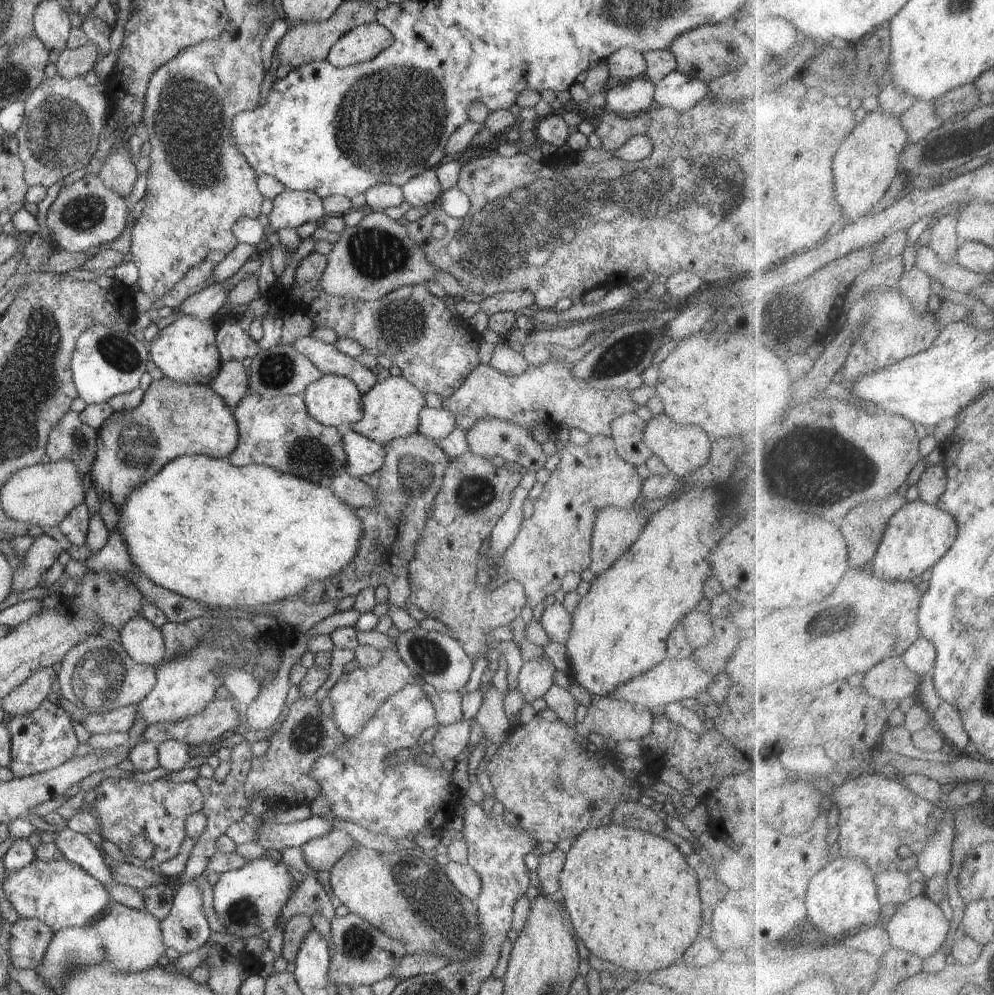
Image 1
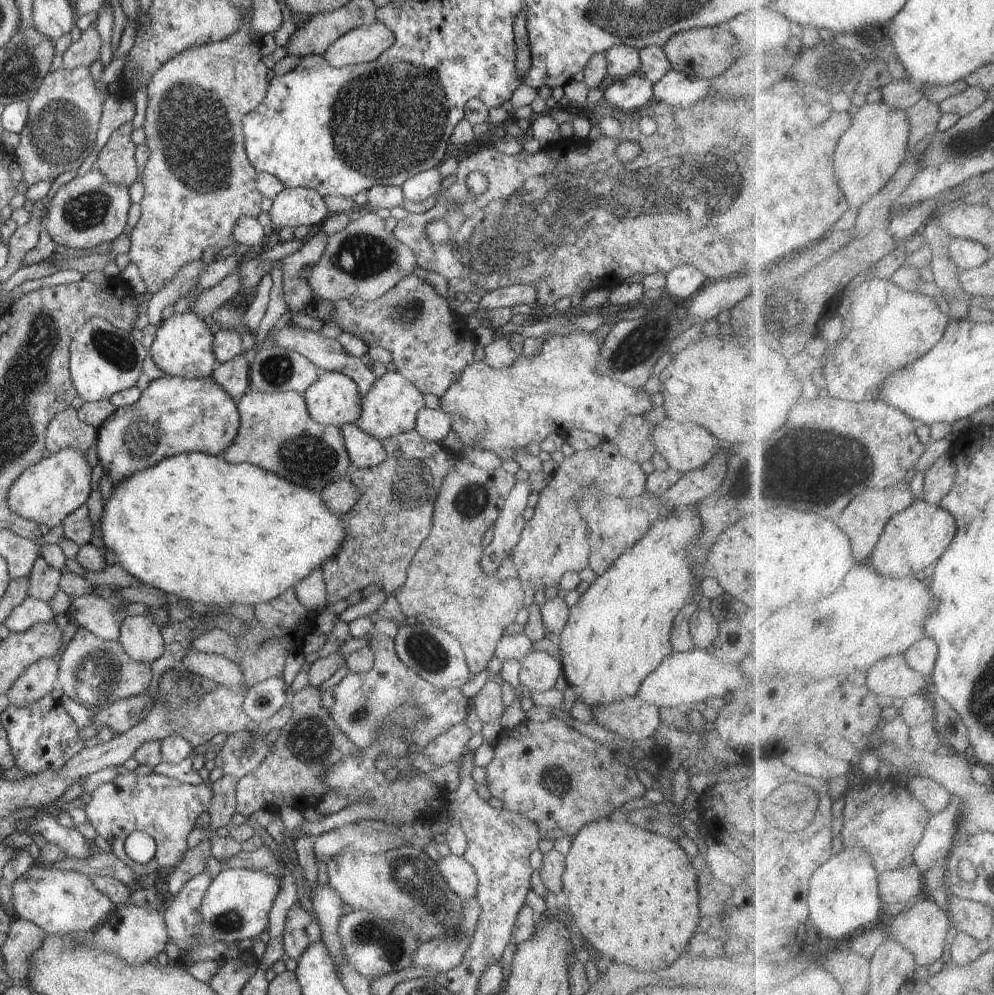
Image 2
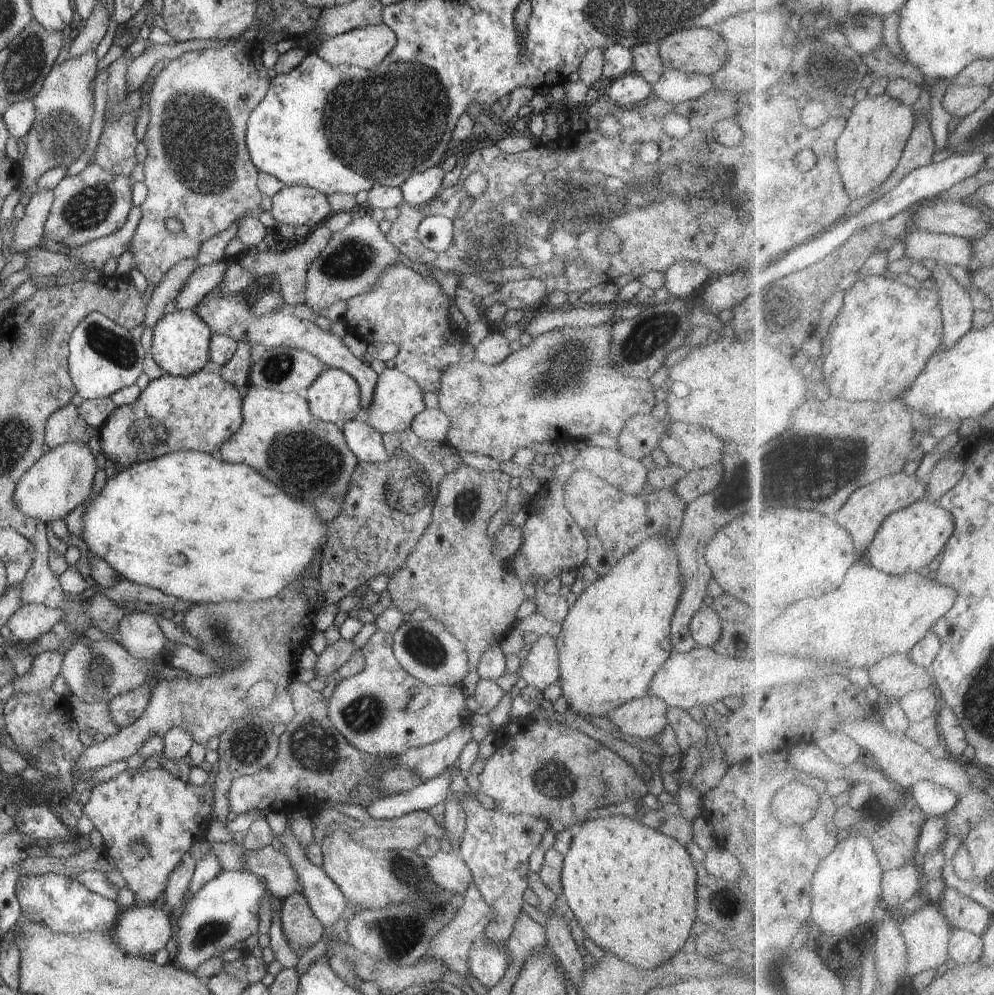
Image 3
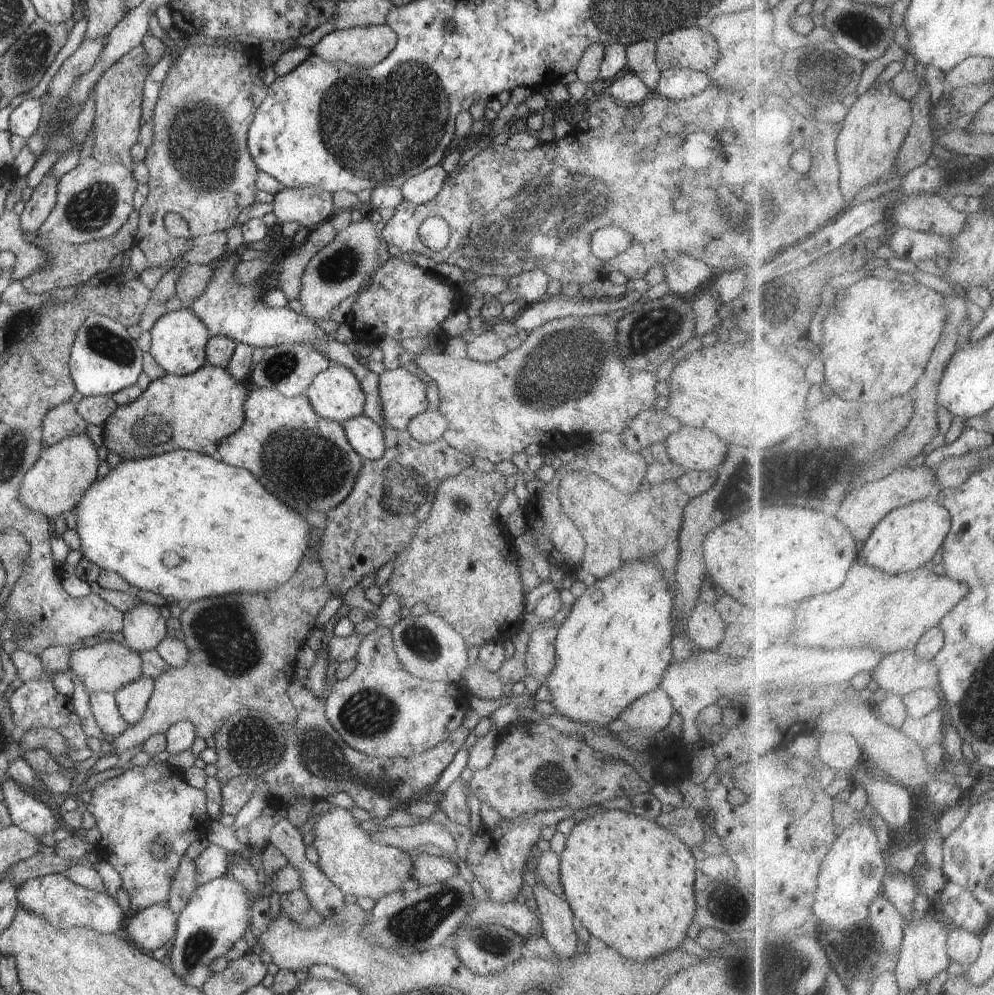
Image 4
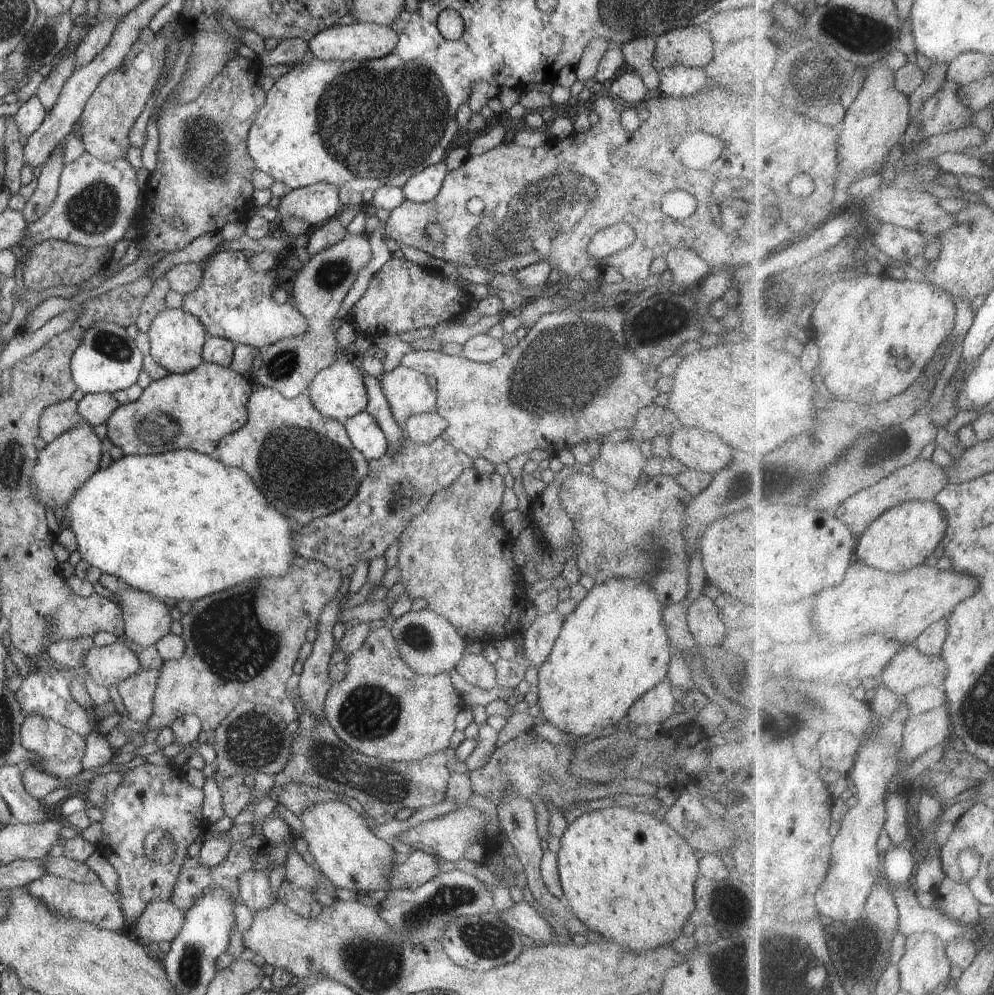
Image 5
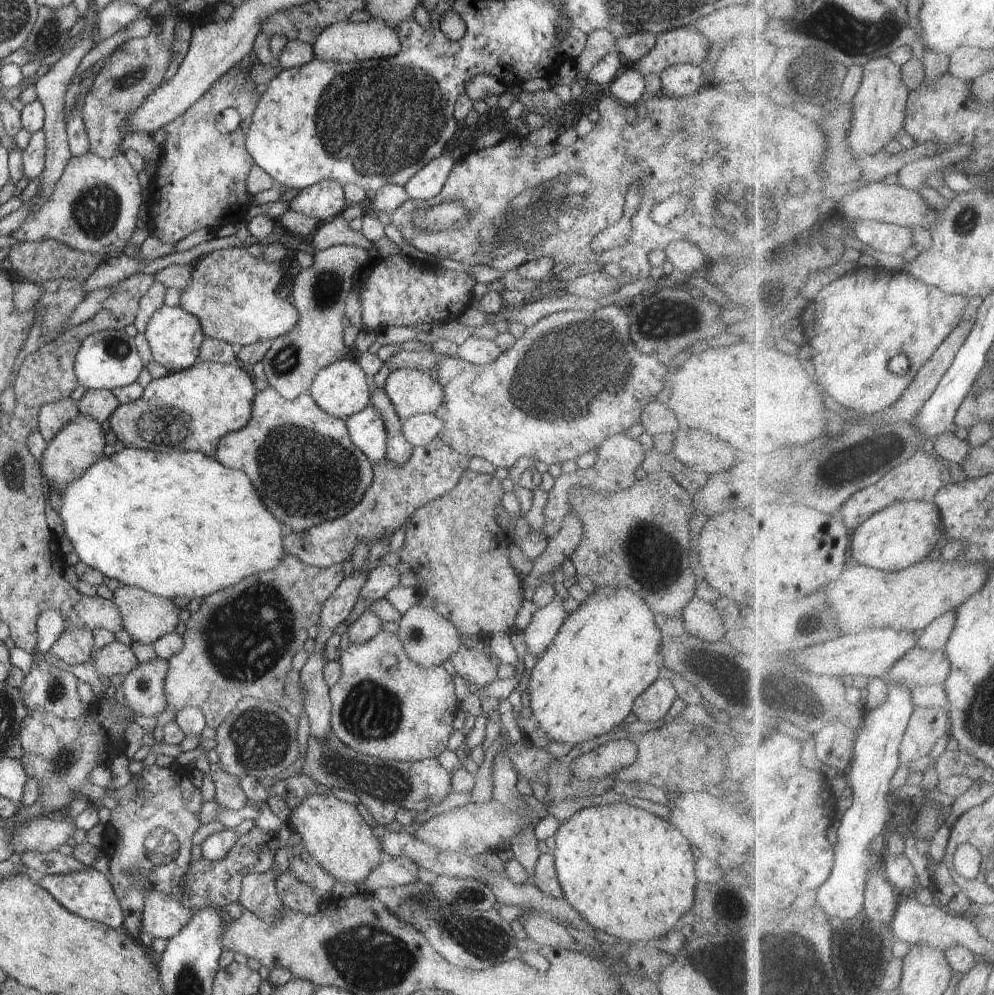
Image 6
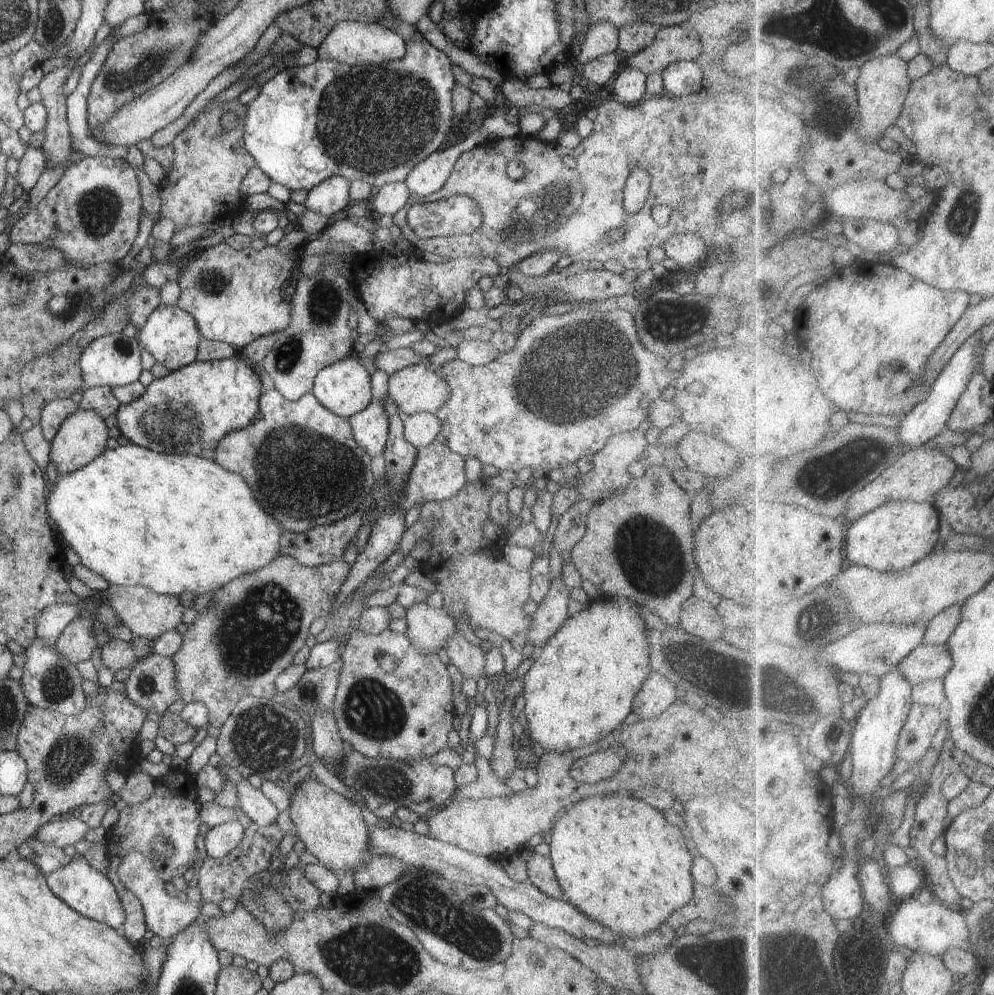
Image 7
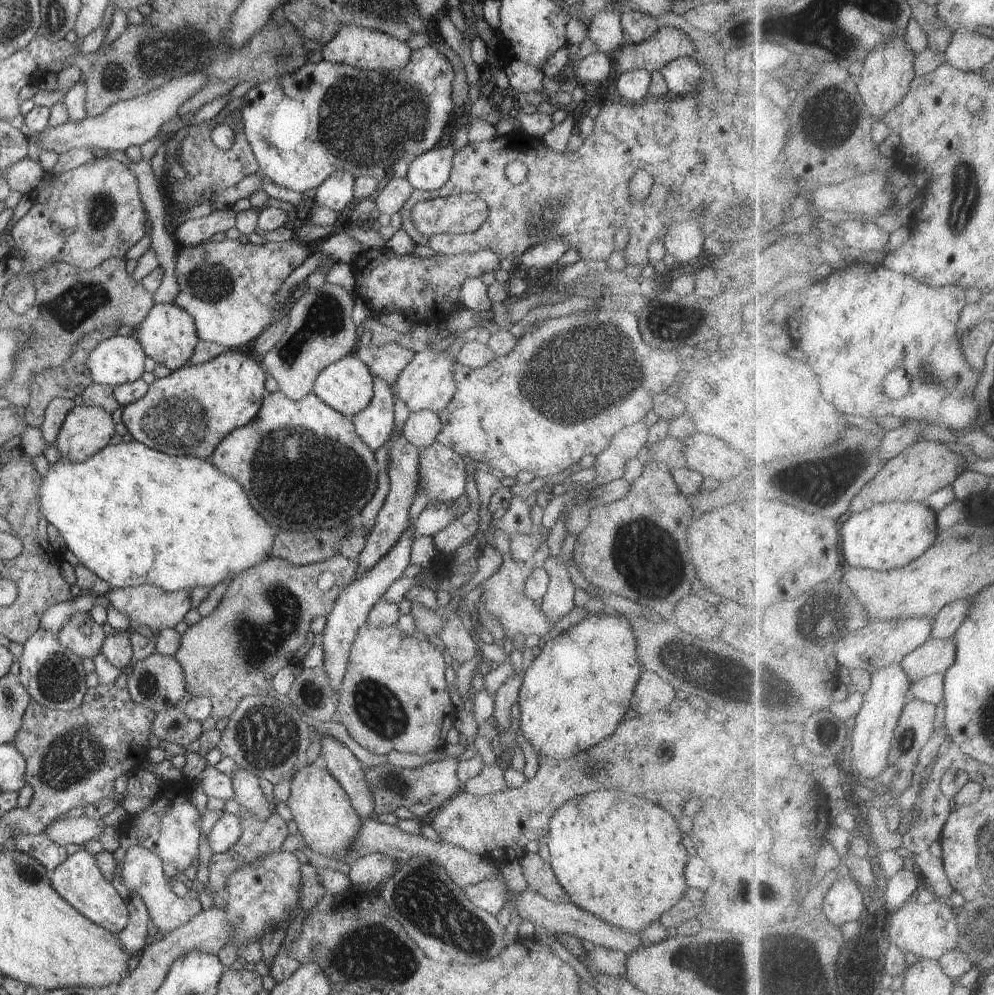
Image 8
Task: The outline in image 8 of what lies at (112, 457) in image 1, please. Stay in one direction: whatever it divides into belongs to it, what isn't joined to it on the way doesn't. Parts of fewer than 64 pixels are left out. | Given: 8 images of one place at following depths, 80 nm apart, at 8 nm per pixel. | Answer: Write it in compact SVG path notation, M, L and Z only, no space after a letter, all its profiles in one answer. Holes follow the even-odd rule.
M226 349L212 360L190 364L172 371L169 376L154 379L144 396L122 407L122 422L138 443L151 449L174 455L195 456L209 460L216 445L235 428L252 422L260 410L263 398L268 393L264 387L268 373L258 360L235 349Z

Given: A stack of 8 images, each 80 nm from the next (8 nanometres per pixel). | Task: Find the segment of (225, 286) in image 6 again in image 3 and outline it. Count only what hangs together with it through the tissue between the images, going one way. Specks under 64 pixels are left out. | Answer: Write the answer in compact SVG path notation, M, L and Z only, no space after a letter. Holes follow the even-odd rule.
M216 286L210 290L194 308L200 319L210 328L211 334L230 336L234 341L244 341L248 344L262 344L266 349L276 347L289 347L297 350L304 350L316 356L322 364L329 368L338 368L350 374L357 381L360 388L361 408L367 411L374 400L374 388L378 384L378 374L372 371L370 363L364 363L356 358L343 340L330 331L322 330L315 323L308 320L300 320L294 314L282 314L279 309L272 310L270 314L256 316L252 307L248 304L248 298L244 294L222 294L222 290Z

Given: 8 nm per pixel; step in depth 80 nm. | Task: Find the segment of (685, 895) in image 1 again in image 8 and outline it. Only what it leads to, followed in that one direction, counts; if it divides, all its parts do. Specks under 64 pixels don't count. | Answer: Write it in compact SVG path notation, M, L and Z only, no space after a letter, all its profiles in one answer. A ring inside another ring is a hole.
M614 789L610 791L590 791L585 795L572 797L559 806L559 809L549 818L549 837L547 843L549 846L549 863L560 883L560 886L566 891L569 901L579 906L582 910L601 918L604 922L622 930L638 933L656 922L669 908L672 908L685 895L688 883L685 877L685 866L689 861L690 855L686 847L682 844L682 832L678 829L678 822L675 817L662 809L658 804L644 798L641 795L623 793Z

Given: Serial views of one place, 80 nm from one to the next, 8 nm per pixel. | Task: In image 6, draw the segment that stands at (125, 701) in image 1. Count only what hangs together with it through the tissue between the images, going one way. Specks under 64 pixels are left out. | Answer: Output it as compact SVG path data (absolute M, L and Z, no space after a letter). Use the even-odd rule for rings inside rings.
M112 641L100 649L93 650L90 662L100 676L108 677L116 674L127 675L139 665L128 644L120 641Z

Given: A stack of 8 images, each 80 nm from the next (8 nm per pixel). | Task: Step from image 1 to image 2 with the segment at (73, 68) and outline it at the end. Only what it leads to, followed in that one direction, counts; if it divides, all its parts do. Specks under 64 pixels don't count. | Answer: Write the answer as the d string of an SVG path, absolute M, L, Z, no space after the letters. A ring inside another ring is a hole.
M97 22L81 33L81 38L63 53L62 67L72 70L74 67L90 67L100 54L100 36L96 32Z

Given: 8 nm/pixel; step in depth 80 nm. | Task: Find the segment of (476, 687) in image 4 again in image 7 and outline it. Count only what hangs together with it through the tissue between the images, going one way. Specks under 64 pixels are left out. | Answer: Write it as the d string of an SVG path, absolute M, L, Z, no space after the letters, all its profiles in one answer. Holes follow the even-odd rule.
M454 633L446 643L446 652L463 678L473 678L483 684L487 680L484 673L485 652L482 647L472 645L463 634Z

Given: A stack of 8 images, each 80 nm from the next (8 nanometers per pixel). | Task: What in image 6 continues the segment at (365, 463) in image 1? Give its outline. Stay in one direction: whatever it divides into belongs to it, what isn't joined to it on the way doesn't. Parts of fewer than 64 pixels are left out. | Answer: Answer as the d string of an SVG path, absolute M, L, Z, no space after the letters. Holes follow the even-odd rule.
M368 405L359 413L346 419L347 429L356 448L359 448L371 461L385 458L387 432L380 413Z

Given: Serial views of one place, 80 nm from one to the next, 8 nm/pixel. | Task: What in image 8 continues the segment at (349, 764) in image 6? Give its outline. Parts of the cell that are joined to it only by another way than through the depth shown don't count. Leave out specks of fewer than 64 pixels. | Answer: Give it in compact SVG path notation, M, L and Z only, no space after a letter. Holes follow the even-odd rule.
M450 756L443 761L425 764L415 764L403 760L380 766L363 766L363 779L375 802L374 816L391 813L394 810L398 811L403 806L416 814L418 819L425 814L430 814L431 811L437 811L445 802L462 790L462 784L457 777L458 762L459 758Z

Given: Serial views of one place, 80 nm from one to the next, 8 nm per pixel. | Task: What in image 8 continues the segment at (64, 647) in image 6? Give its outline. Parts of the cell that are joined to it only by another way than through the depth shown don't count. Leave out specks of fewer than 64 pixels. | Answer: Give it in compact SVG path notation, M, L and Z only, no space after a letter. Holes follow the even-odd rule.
M76 613L64 624L57 634L57 639L74 657L93 659L101 652L101 646L106 638L102 625L96 623L88 613ZM88 624L92 632L88 636L80 631L80 626Z

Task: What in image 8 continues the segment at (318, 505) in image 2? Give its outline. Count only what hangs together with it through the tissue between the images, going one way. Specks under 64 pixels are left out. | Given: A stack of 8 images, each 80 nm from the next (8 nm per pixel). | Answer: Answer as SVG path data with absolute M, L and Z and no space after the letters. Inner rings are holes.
M131 441L117 445L106 445L94 456L87 458L84 462L74 463L66 456L50 466L43 483L38 489L41 511L46 520L58 529L60 536L66 543L67 552L72 553L88 570L91 570L98 578L105 580L113 588L137 587L138 585L151 584L154 587L163 588L165 591L190 590L196 586L206 586L214 589L216 585L225 580L232 580L241 572L263 563L272 550L274 539L277 534L274 528L260 513L252 506L247 492L242 485L224 471L216 468L210 460L195 456L177 457L151 449L145 444Z

